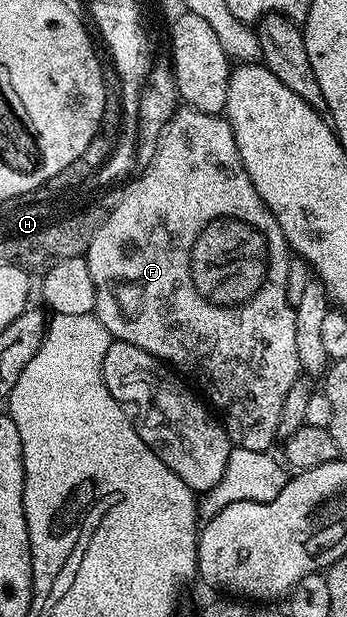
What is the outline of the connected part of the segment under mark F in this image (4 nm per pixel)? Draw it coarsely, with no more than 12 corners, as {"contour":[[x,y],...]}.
{"contour":[[183,105],[89,241],[93,314],[268,452],[291,250]]}

